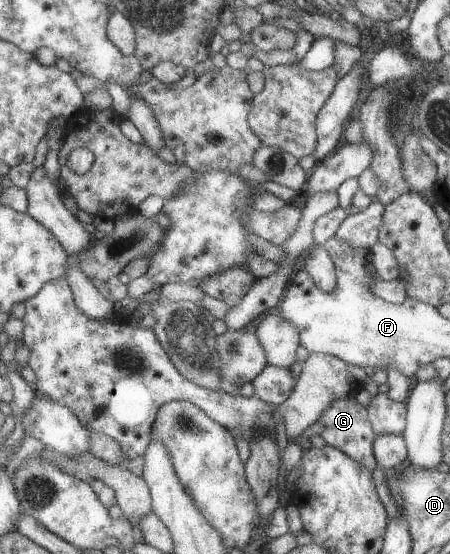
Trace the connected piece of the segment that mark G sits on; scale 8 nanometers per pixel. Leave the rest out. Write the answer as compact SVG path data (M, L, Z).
M346 394L346 396L340 396L340 398L332 398L332 402L326 404L326 408L318 416L316 424L322 426L319 435L326 444L338 448L338 450L346 453L348 458L356 460L358 464L362 464L364 468L370 471L378 468L372 450L376 434L369 423L366 408L363 408L352 394Z

